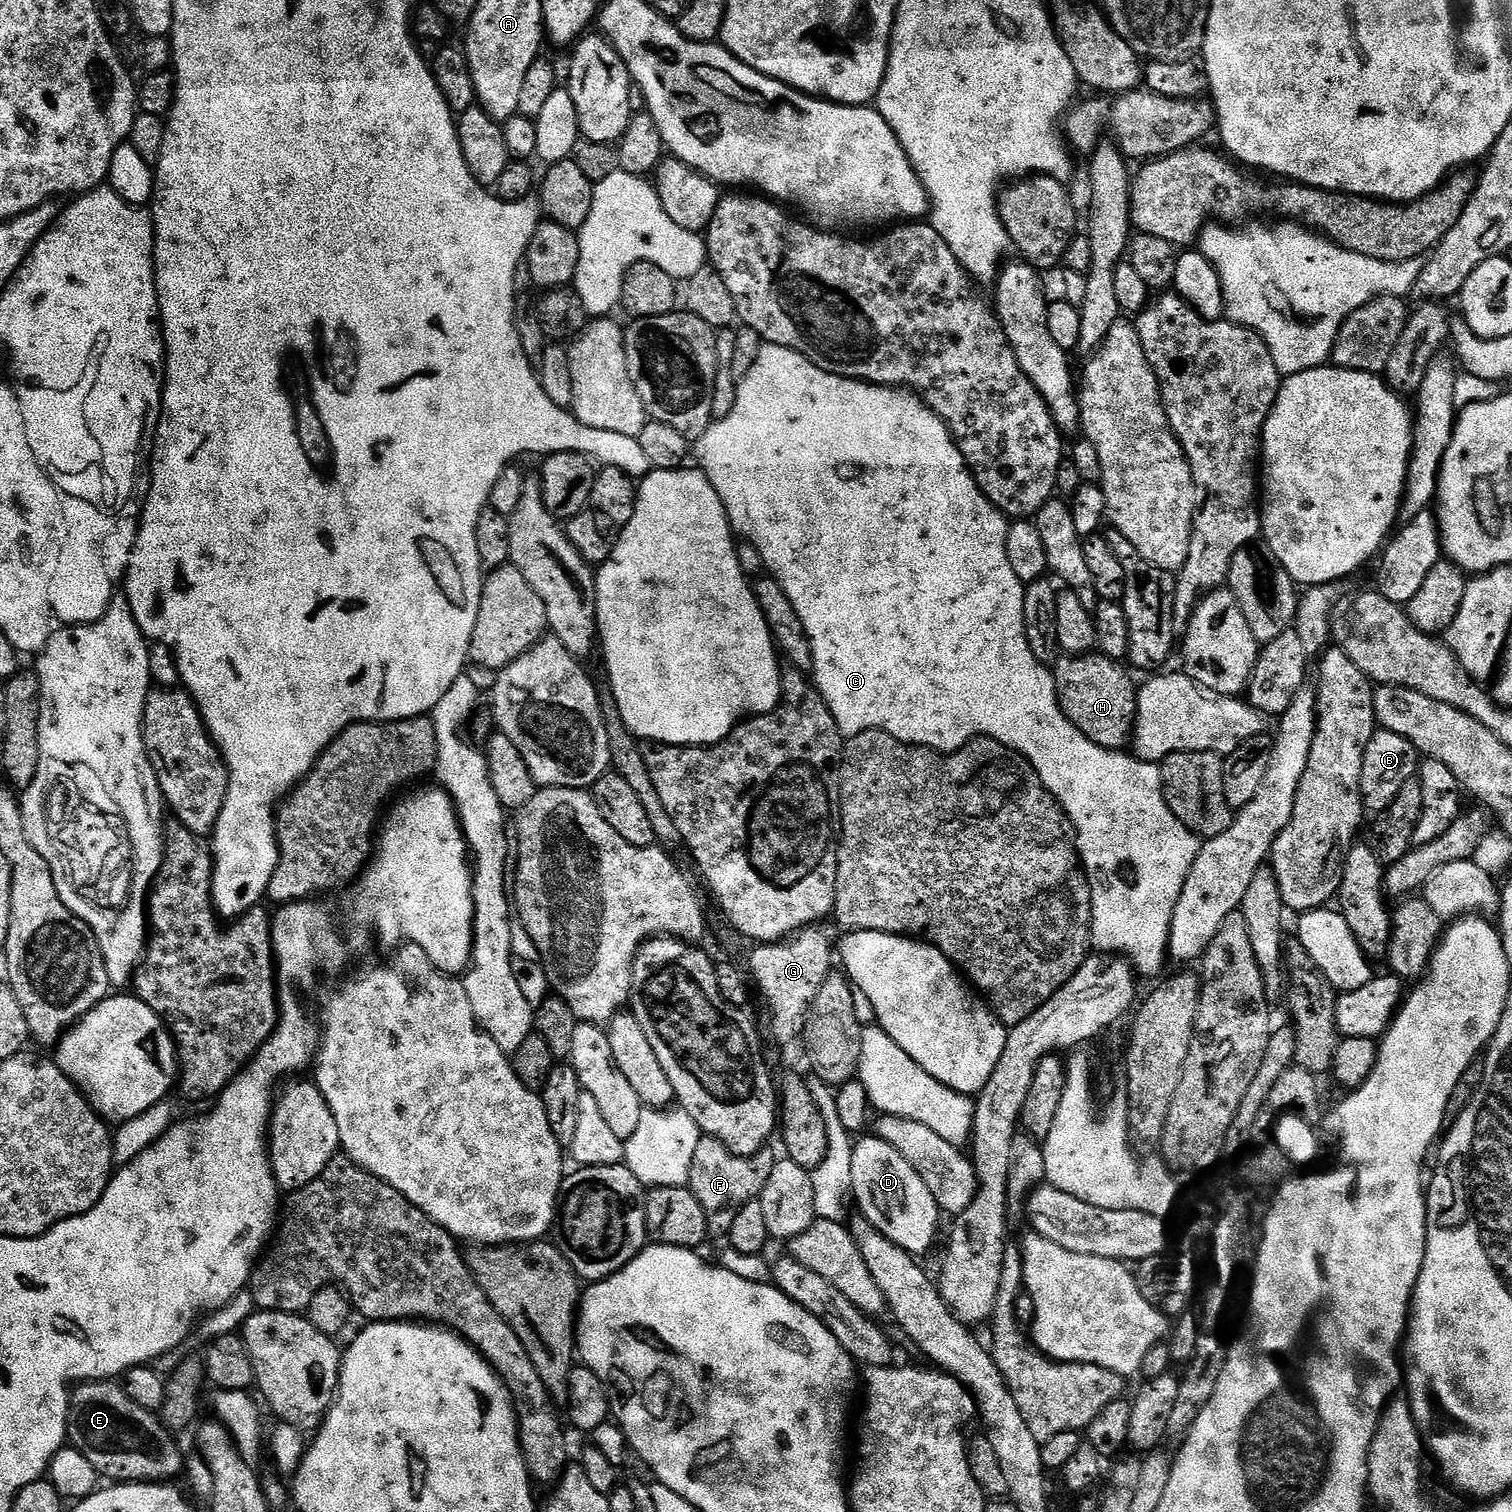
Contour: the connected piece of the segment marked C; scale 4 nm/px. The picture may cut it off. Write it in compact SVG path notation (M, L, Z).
M764 344L758 354L758 362L754 362L754 366L750 366L750 374L746 374L743 380L739 381L736 390L734 410L730 410L730 414L726 414L726 418L712 423L709 428L701 434L699 440L695 441L694 460L695 456L697 462L700 463L697 464L699 471L703 472L704 477L710 482L710 486L714 486L718 498L722 498L728 520L732 523L733 533L735 533L741 541L749 543L750 546L754 546L754 548L758 550L767 575L771 577L771 579L779 582L782 590L786 590L786 598L790 598L790 602L794 602L794 610L798 610L798 618L802 618L802 626L806 630L806 638L810 642L810 650L812 651L811 675L814 677L816 691L819 692L821 698L828 703L830 714L834 714L834 722L838 722L840 735L847 738L849 736L857 736L863 732L869 732L870 730L878 730L879 732L885 732L894 738L898 738L903 744L915 744L917 748L926 748L941 754L956 752L959 748L966 746L974 739L987 738L998 741L1003 748L1007 748L1009 752L1023 758L1027 763L1031 764L1032 768L1036 771L1036 777L1044 783L1044 789L1060 803L1060 807L1064 809L1064 813L1068 816L1068 822L1076 841L1076 850L1080 853L1083 867L1088 874L1088 884L1092 887L1091 947L1095 949L1097 953L1115 954L1127 960L1141 977L1158 975L1164 968L1164 960L1167 961L1169 959L1168 935L1170 934L1170 926L1174 918L1174 906L1178 906L1178 898L1182 898L1182 886L1186 886L1186 878L1190 874L1190 866L1194 866L1194 858L1198 858L1198 854L1200 853L1202 847L1201 837L1197 836L1195 832L1188 831L1188 828L1185 827L1184 824L1174 818L1174 814L1170 810L1170 806L1164 797L1164 790L1160 787L1159 763L1138 760L1135 755L1125 754L1120 750L1109 750L1098 746L1094 742L1090 742L1090 738L1086 738L1086 734L1078 731L1078 729L1068 721L1064 711L1060 709L1060 703L1056 697L1056 678L1053 669L1040 664L1038 658L1034 658L1034 654L1026 642L1024 615L1022 614L1022 602L1024 601L1026 585L1020 581L1018 574L1014 574L1014 570L1010 567L1010 560L1006 558L1006 534L1008 533L1009 521L1006 519L1004 513L999 512L999 510L997 510L993 504L989 503L987 498L980 493L980 489L976 486L976 479L973 478L972 473L969 472L968 466L962 458L962 454L957 450L956 443L952 440L952 433L948 431L948 427L944 425L944 422L939 420L938 417L924 405L924 401L911 391L881 388L878 384L864 384L861 380L848 380L844 376L835 376L826 370L818 370L818 366L814 366L814 362L810 362L805 356L794 351L793 348L783 348L777 344Z

